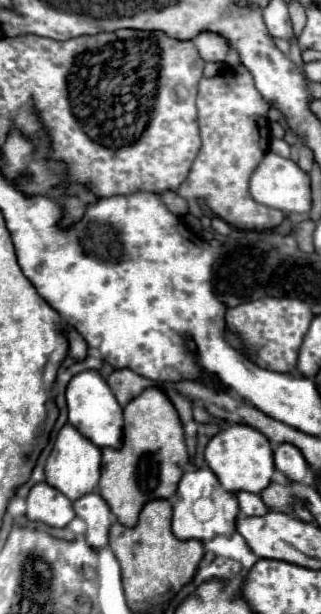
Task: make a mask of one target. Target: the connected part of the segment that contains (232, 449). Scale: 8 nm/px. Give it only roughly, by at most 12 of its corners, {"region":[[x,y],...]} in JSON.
{"region":[[231,424],[205,462],[229,492],[259,494],[275,472],[271,442]]}

